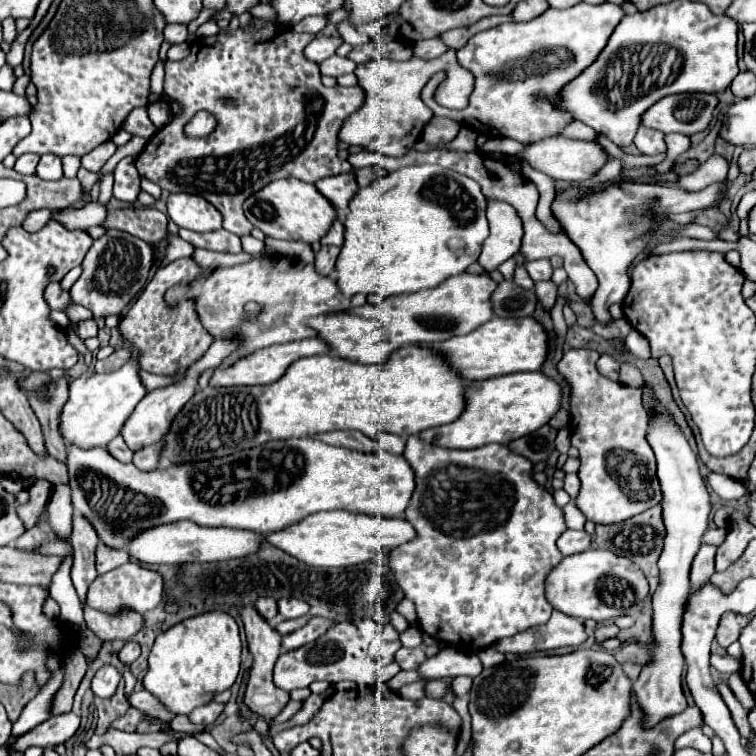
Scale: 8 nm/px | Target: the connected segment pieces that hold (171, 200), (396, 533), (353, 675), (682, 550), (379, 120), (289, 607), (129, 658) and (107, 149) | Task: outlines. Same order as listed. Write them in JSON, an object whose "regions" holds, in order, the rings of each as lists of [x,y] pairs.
{"regions":[[[[172,193],[168,197],[168,215],[178,227],[186,227],[198,233],[222,229],[220,211],[200,195]]],[[[326,511],[326,513],[308,515],[294,525],[288,525],[280,531],[266,535],[264,539],[270,545],[288,553],[290,557],[312,567],[350,567],[370,561],[376,555],[390,553],[396,545],[402,545],[412,537],[414,537],[414,529],[402,517],[388,519],[388,517],[356,515],[344,511]]],[[[364,617],[364,619],[350,619],[336,623],[328,633],[318,637],[316,641],[302,645],[292,651],[284,651],[274,667],[274,683],[276,687],[284,691],[294,691],[300,687],[308,687],[314,681],[328,681],[328,683],[338,683],[338,681],[352,681],[356,685],[374,685],[378,683],[378,673],[380,665],[388,665],[394,661],[395,653],[402,646],[399,633],[398,639],[386,641],[374,623],[374,619]]],[[[650,401],[648,411],[648,433],[646,441],[654,449],[658,461],[658,479],[662,487],[662,513],[666,525],[666,539],[664,551],[658,559],[660,569],[660,583],[652,595],[652,637],[654,643],[650,647],[650,661],[644,665],[638,681],[634,683],[634,693],[638,697],[640,707],[646,715],[646,725],[656,725],[668,715],[680,713],[688,707],[686,697],[680,687],[682,669],[684,669],[684,655],[682,655],[682,617],[690,597],[690,565],[694,555],[700,549],[700,539],[708,529],[708,515],[710,515],[710,495],[706,491],[704,479],[700,477],[696,453],[690,449],[684,433],[672,419],[670,411],[662,407],[658,401]]],[[[448,49],[440,59],[420,61],[414,59],[416,69],[408,69],[408,61],[398,63],[390,59],[374,59],[356,67],[358,85],[366,91],[366,103],[344,123],[340,129],[340,141],[348,145],[362,145],[370,151],[384,155],[404,155],[420,139],[424,125],[432,119],[432,111],[420,99],[422,87],[436,71],[448,71],[456,67],[456,51]]],[[[278,599],[278,613],[284,617],[284,619],[296,619],[296,617],[302,617],[308,613],[308,605],[300,599]]],[[[128,641],[128,643],[124,645],[124,649],[118,653],[118,659],[120,659],[120,663],[130,665],[132,661],[138,659],[138,655],[140,655],[140,645],[134,643],[134,641]]],[[[108,139],[82,157],[82,167],[88,171],[100,171],[100,167],[114,155],[114,151],[116,151],[116,145],[112,139]]]]}

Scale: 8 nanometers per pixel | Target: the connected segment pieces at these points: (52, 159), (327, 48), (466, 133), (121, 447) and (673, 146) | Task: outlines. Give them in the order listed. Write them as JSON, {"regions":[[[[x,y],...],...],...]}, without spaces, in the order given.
{"regions":[[[[46,153],[40,157],[40,163],[36,167],[36,175],[46,181],[56,181],[62,177],[62,161],[54,153]]],[[[320,35],[320,37],[316,37],[312,43],[306,45],[304,57],[306,57],[308,61],[322,63],[324,59],[332,57],[342,43],[344,43],[342,37],[324,37],[324,35]]],[[[462,125],[456,139],[452,143],[448,143],[446,147],[452,149],[452,151],[476,151],[478,149],[476,147],[476,137],[478,137],[478,133],[472,127]]],[[[118,435],[116,439],[112,439],[108,445],[106,445],[106,449],[110,449],[108,453],[114,457],[114,459],[118,459],[118,461],[124,461],[124,463],[130,463],[130,459],[132,459],[132,451],[126,447],[126,443],[124,443],[124,439]]],[[[672,133],[672,135],[666,135],[666,143],[668,143],[668,157],[655,166],[655,170],[659,174],[668,172],[678,157],[690,147],[690,137],[680,135],[680,133]]]]}

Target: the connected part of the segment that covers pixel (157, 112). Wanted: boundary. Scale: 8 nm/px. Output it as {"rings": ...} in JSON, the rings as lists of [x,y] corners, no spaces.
{"rings":[[[156,101],[154,105],[148,105],[148,115],[150,115],[152,123],[154,123],[158,129],[164,127],[166,123],[170,123],[170,119],[172,119],[170,105],[164,103],[164,101]]]}

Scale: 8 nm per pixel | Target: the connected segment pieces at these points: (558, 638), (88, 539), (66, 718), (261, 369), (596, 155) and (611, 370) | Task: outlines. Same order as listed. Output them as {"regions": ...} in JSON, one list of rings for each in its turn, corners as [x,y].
{"regions":[[[[552,611],[552,617],[546,625],[538,625],[526,629],[514,637],[500,639],[494,649],[500,653],[536,653],[550,651],[560,647],[578,647],[588,639],[584,621],[564,615],[560,611]]],[[[74,513],[72,517],[72,537],[70,543],[74,547],[74,561],[70,569],[70,577],[74,583],[74,589],[82,603],[86,603],[86,593],[90,583],[96,579],[96,567],[94,567],[94,549],[98,543],[96,529],[92,523],[80,515]]],[[[74,713],[54,715],[48,721],[36,725],[28,733],[24,733],[22,737],[18,737],[14,747],[20,751],[26,751],[32,745],[56,747],[60,743],[66,743],[78,731],[78,727],[80,727],[80,717]]],[[[312,337],[312,339],[300,339],[300,341],[292,341],[292,343],[284,343],[284,345],[270,345],[270,347],[264,347],[264,349],[256,349],[254,353],[250,355],[244,355],[240,357],[234,365],[230,367],[218,367],[210,379],[210,385],[212,387],[234,387],[234,385],[266,385],[266,383],[274,383],[278,381],[284,371],[288,369],[290,363],[294,363],[296,359],[302,359],[302,357],[310,357],[310,355],[320,355],[320,353],[326,353],[326,345],[324,341]]],[[[548,137],[548,139],[526,145],[524,151],[520,153],[520,159],[526,161],[532,169],[538,169],[552,179],[584,181],[594,177],[596,171],[606,163],[606,151],[600,145],[586,143],[586,141],[576,141],[568,137]]],[[[602,355],[598,359],[598,371],[604,377],[608,377],[610,381],[618,381],[618,367],[620,367],[620,363],[612,355]]]]}

